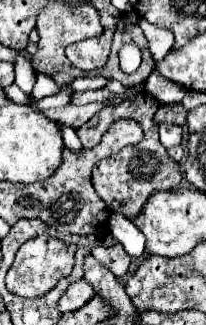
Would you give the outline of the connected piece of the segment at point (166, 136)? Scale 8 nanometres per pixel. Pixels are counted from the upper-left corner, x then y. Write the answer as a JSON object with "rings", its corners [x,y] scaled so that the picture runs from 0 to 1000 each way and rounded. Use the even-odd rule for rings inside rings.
{"rings":[[[786,382],[777,388],[777,437],[806,455],[874,449],[874,437],[883,437],[883,394],[874,388],[835,388],[835,382]]]}

